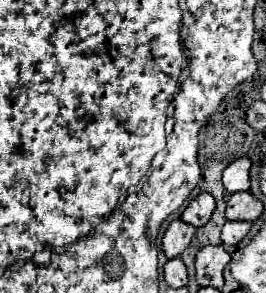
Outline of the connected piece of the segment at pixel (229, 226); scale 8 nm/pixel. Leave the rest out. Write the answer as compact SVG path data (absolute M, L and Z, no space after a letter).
M226 221L222 227L222 243L236 245L250 231L250 223L246 221Z

